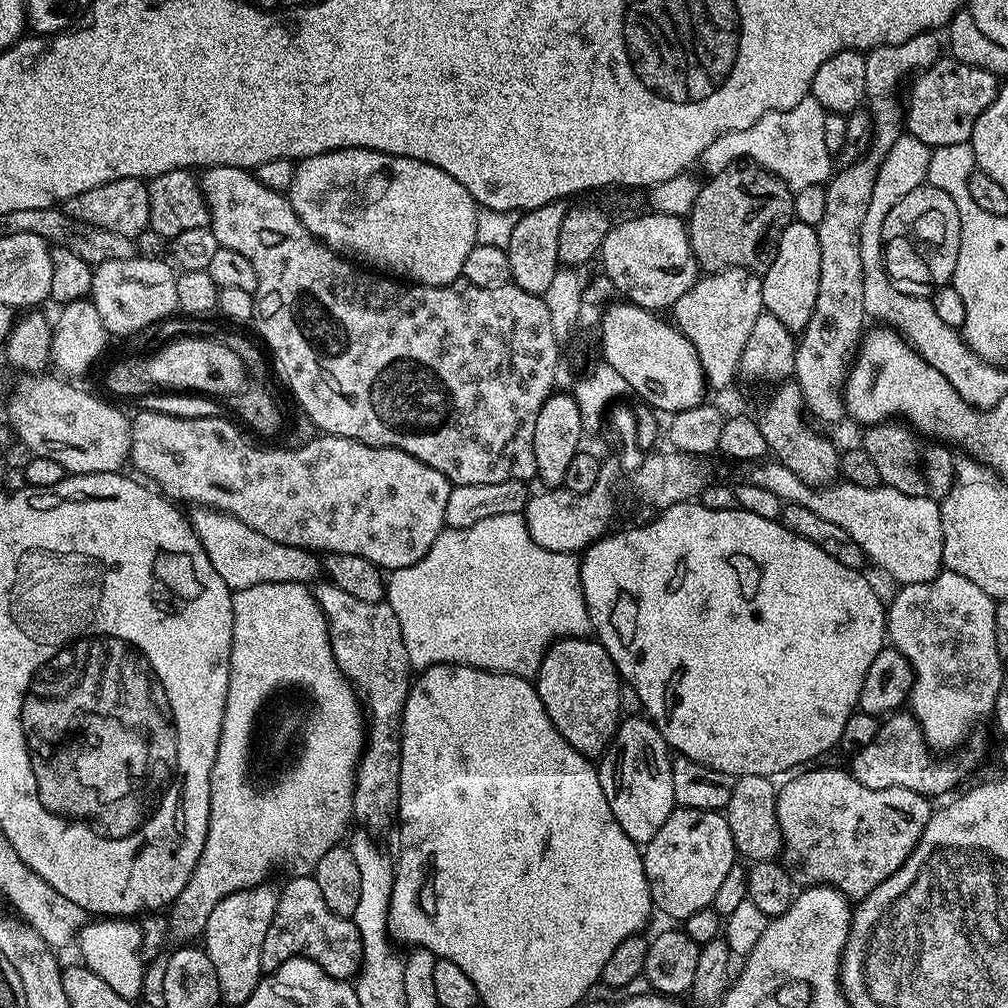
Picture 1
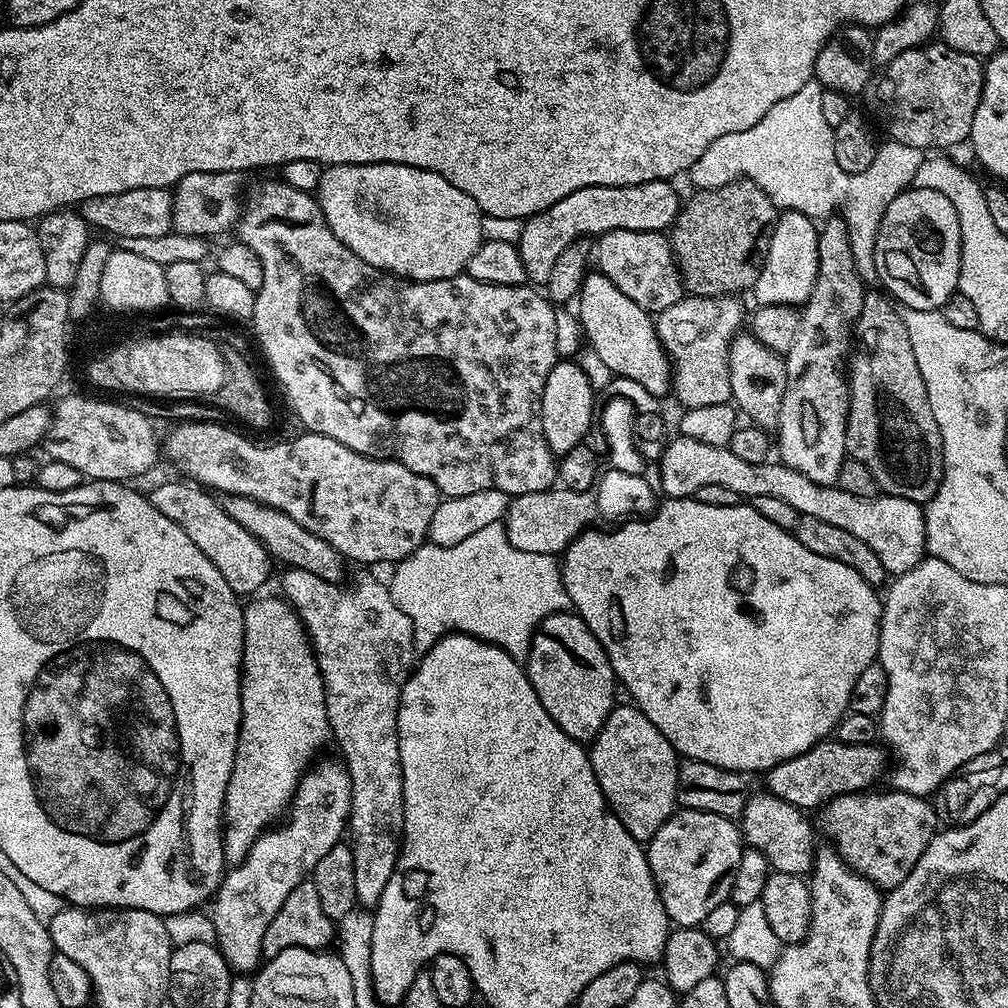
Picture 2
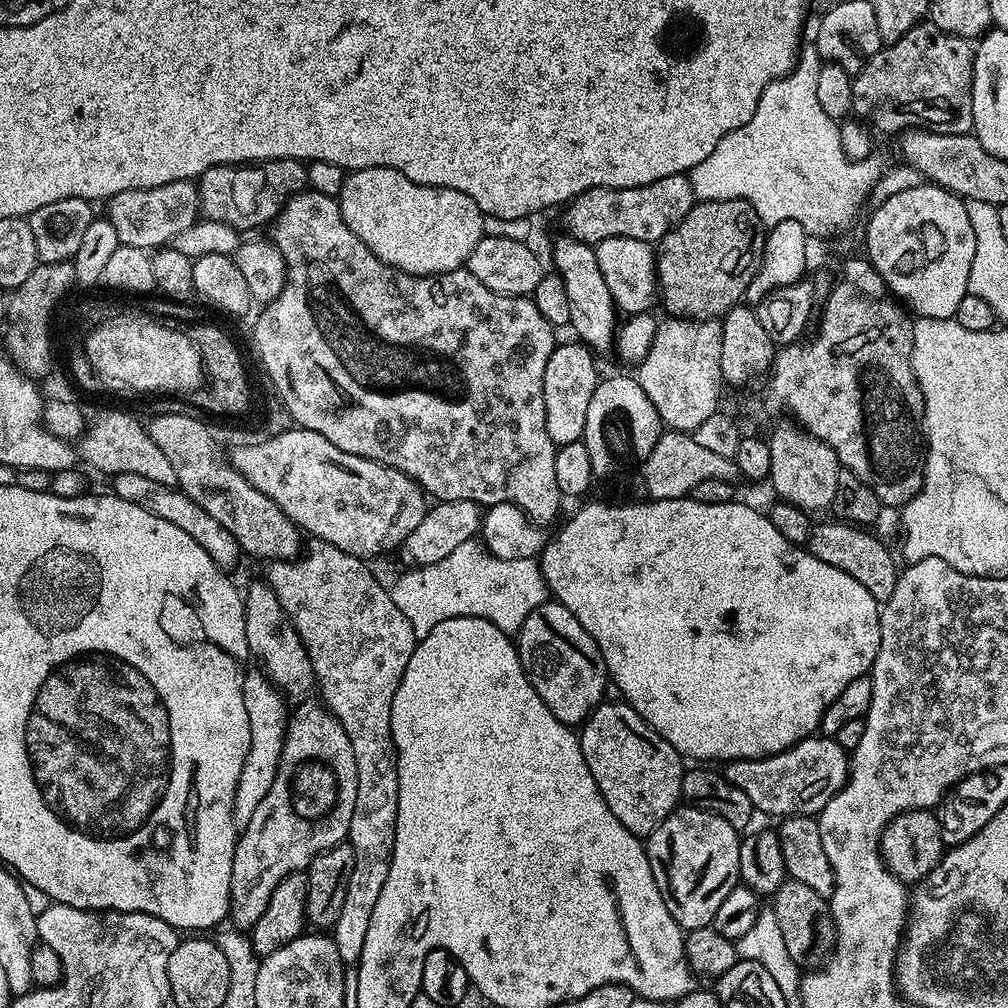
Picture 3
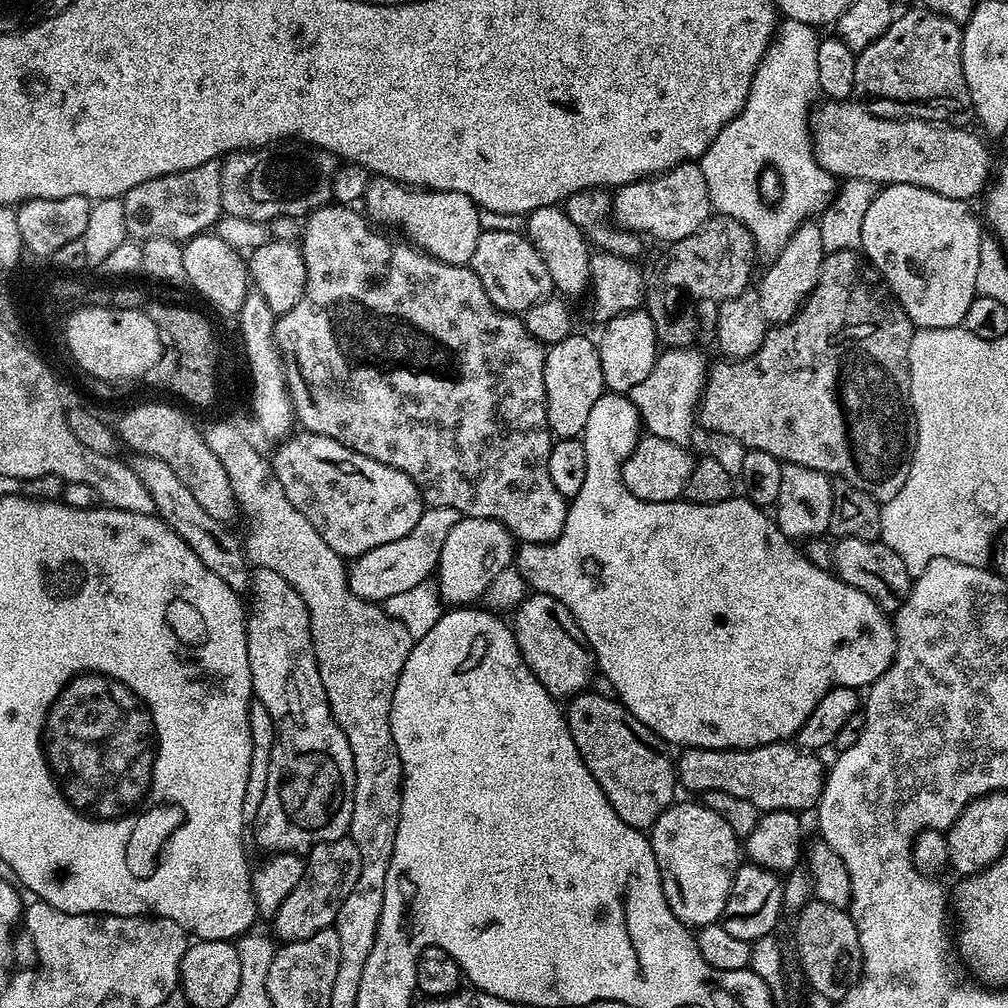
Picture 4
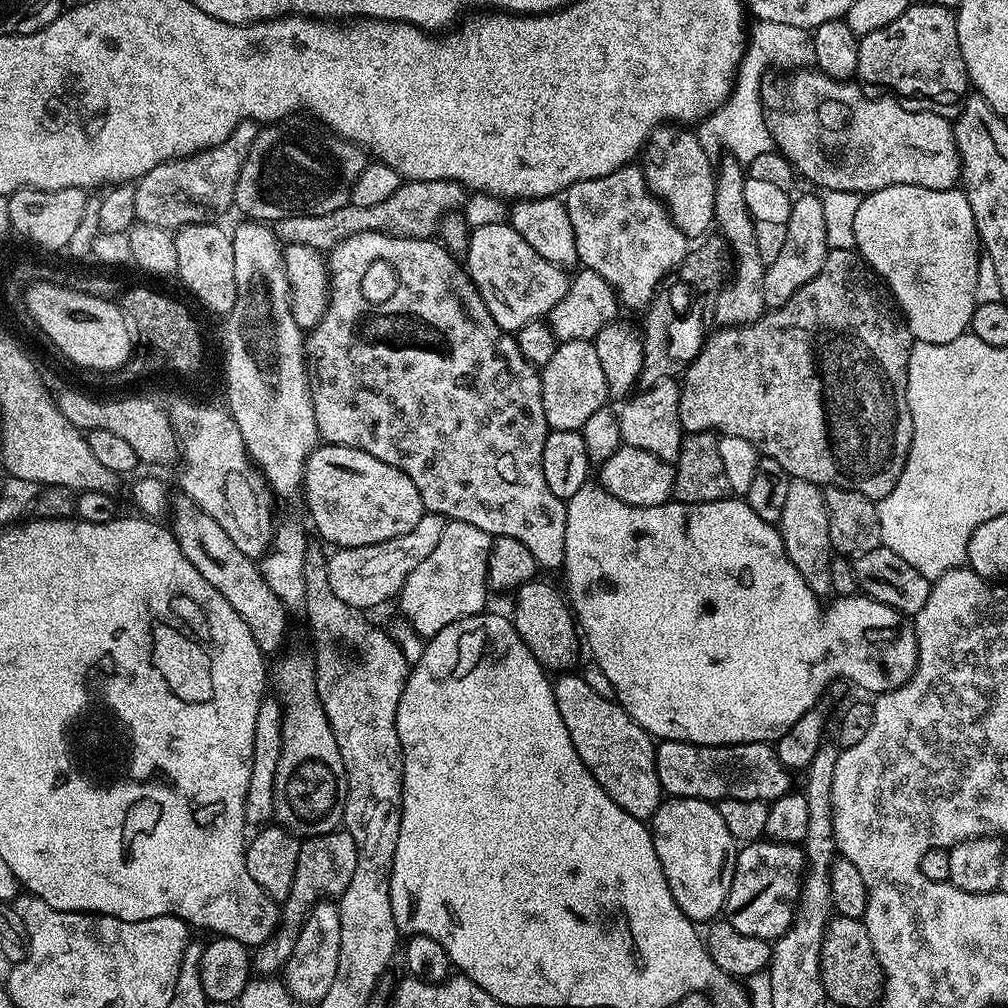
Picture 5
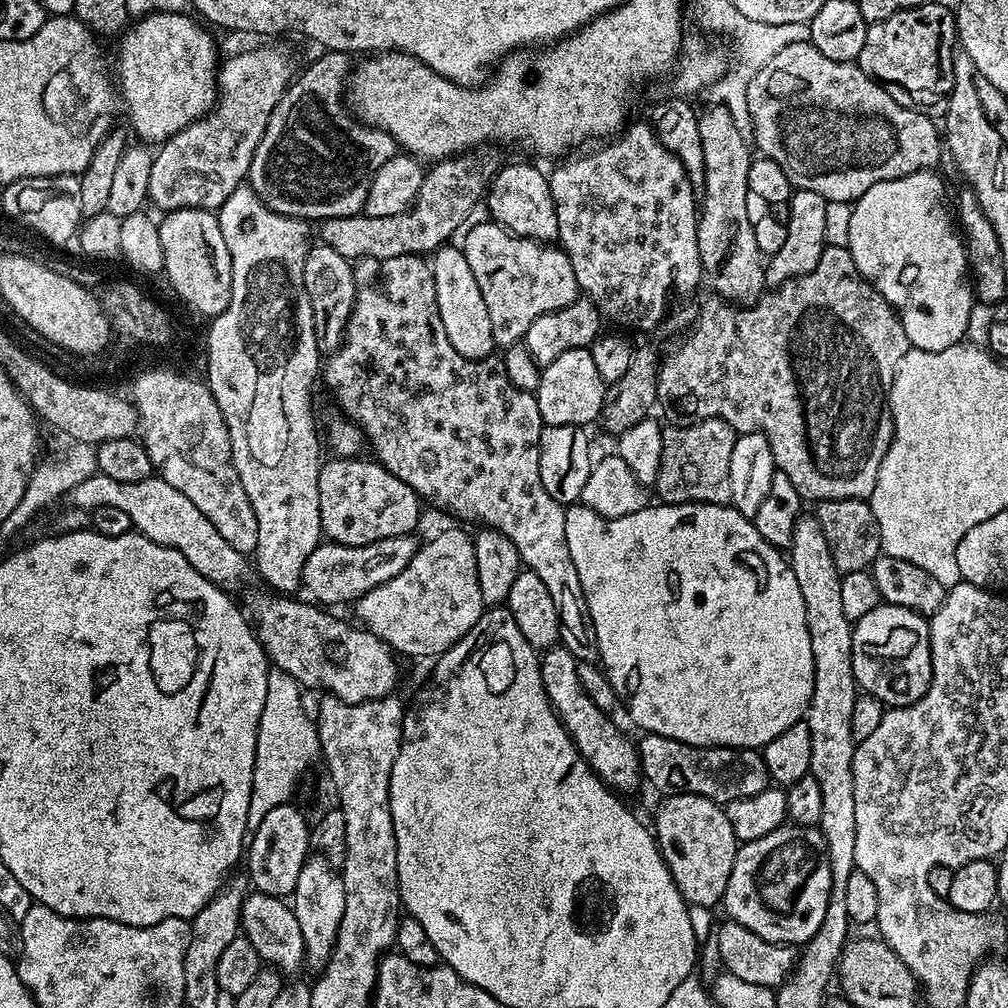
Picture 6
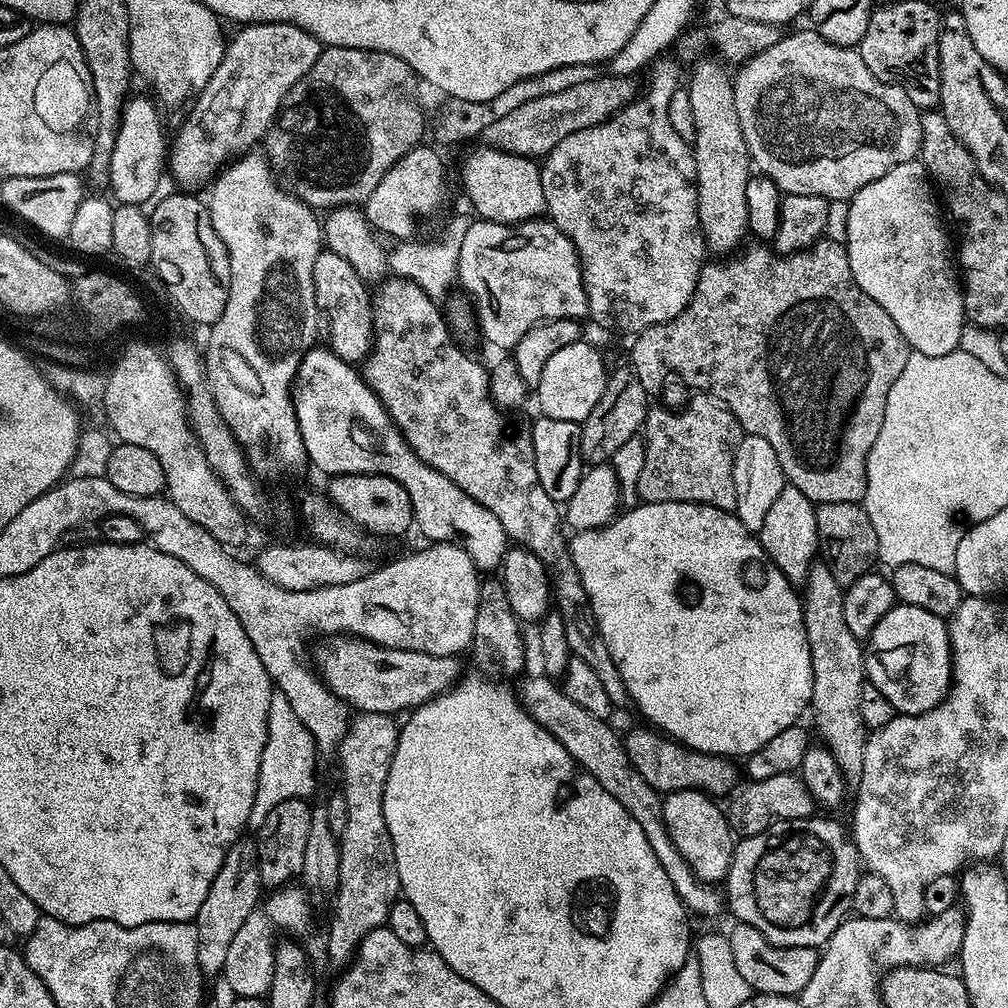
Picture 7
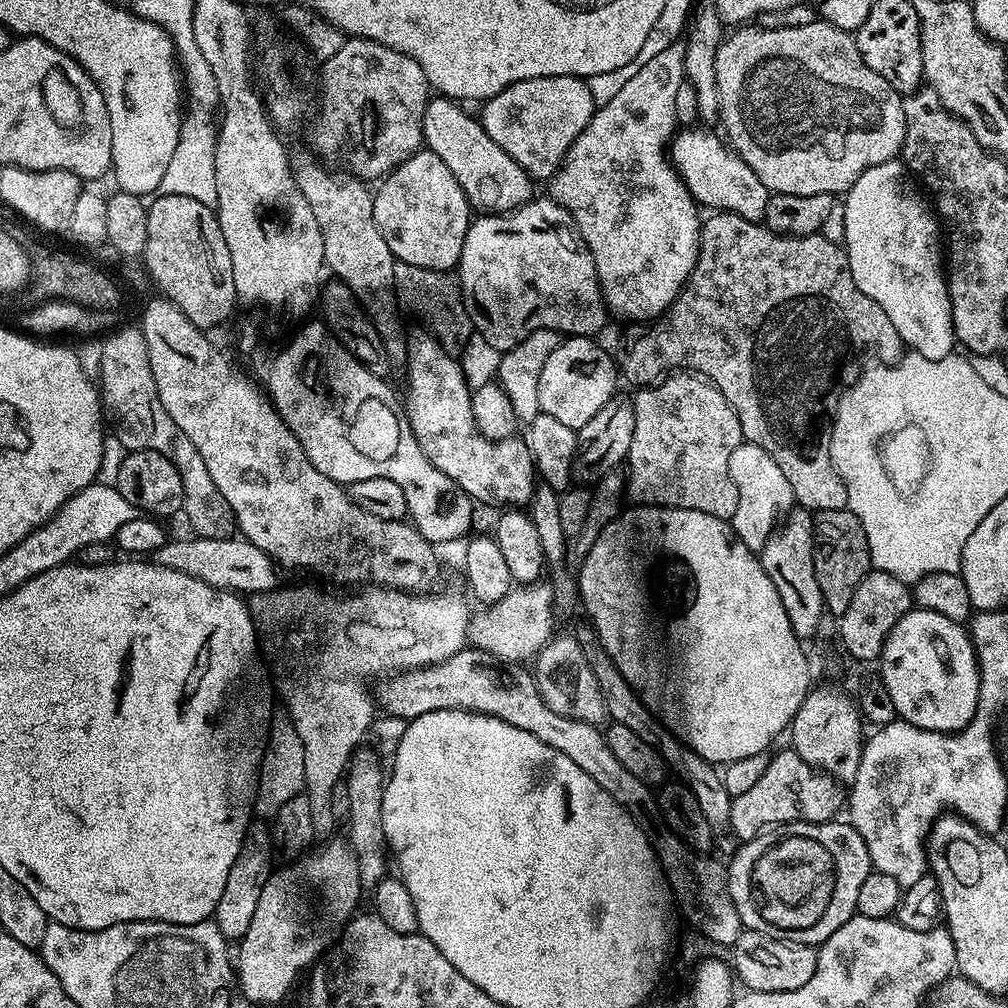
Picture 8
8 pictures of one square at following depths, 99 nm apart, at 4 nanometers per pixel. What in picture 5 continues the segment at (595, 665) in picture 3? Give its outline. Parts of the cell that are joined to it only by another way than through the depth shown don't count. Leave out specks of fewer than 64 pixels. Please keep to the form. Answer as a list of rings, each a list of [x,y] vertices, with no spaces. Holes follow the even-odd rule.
[[[533,578],[527,584],[521,584],[515,589],[516,616],[514,623],[516,633],[523,638],[530,654],[534,654],[536,661],[549,673],[564,674],[576,664],[576,659],[582,652],[582,640],[578,635],[578,625],[573,617],[571,607],[562,595],[561,589],[547,584],[541,578]]]

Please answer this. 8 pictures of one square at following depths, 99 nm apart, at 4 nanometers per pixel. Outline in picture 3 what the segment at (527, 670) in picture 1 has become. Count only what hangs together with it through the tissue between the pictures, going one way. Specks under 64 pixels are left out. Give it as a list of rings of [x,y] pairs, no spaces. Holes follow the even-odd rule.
[[[476,538],[462,542],[462,546],[453,550],[447,558],[442,558],[442,562],[409,569],[397,578],[396,585],[391,585],[390,591],[394,606],[406,614],[418,638],[430,634],[438,622],[459,616],[486,618],[486,622],[494,622],[498,630],[516,634],[522,622],[526,622],[526,614],[550,596],[548,584],[535,559],[498,558]]]

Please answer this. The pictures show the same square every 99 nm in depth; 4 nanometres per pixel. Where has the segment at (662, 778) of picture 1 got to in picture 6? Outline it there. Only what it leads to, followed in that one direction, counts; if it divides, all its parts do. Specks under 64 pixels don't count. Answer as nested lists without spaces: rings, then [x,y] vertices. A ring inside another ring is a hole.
[[[563,646],[547,649],[540,656],[540,673],[542,686],[546,690],[546,698],[552,703],[556,717],[564,723],[568,737],[576,743],[576,748],[593,772],[617,793],[632,792],[642,784],[640,771],[640,753],[637,745],[624,737],[624,732],[611,719],[609,713],[594,706],[586,690],[582,690],[582,682],[578,678],[578,661],[570,650]]]

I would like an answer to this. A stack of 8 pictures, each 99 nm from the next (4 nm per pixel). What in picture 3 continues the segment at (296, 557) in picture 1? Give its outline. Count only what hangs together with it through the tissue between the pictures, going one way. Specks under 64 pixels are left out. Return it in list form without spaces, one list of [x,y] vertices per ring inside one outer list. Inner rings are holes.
[[[118,474],[111,477],[110,484],[112,484],[111,491],[118,498],[126,498],[126,502],[134,502],[134,506],[142,506],[142,510],[150,510],[150,514],[158,514],[158,518],[166,518],[166,522],[178,526],[178,530],[186,530],[186,534],[190,534],[190,538],[194,538],[194,542],[198,542],[198,546],[202,546],[202,550],[206,550],[206,554],[214,558],[218,567],[232,570],[232,567],[242,560],[240,547],[230,534],[230,530],[222,526],[222,522],[210,518],[210,514],[206,514],[202,506],[195,504],[179,488],[162,486],[162,482],[154,482],[154,478],[142,478],[142,474]]]

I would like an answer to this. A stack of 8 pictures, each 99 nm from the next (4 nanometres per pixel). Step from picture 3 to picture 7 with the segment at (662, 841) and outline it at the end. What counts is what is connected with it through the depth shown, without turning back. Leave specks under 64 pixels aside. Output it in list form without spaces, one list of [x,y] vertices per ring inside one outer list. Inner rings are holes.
[[[697,788],[667,793],[663,801],[666,830],[678,854],[686,858],[690,870],[694,870],[694,874],[704,883],[715,885],[716,880],[723,881],[730,870],[734,851],[734,833],[728,825],[725,809],[721,805],[719,808],[716,805],[719,803],[707,792],[700,792]]]

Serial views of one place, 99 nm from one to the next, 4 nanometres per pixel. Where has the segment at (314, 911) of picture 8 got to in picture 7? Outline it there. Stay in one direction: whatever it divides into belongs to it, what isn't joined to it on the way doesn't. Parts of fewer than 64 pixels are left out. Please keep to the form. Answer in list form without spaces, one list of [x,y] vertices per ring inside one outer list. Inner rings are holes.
[[[285,886],[271,893],[272,916],[268,912],[257,910],[250,914],[250,918],[246,918],[246,922],[242,922],[242,927],[238,929],[238,934],[226,954],[222,973],[222,980],[228,983],[233,997],[264,998],[272,989],[278,947],[276,924],[284,932],[304,932],[311,926],[312,904],[308,901],[309,893],[303,887],[300,887],[301,889],[296,887]]]

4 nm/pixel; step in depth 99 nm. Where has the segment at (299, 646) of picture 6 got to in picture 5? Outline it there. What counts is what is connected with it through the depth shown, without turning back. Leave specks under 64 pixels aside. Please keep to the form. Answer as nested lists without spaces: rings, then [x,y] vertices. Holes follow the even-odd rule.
[[[183,494],[177,497],[170,504],[170,527],[176,535],[178,546],[182,546],[182,554],[186,554],[194,570],[198,570],[198,574],[202,574],[202,578],[206,578],[206,582],[210,582],[210,586],[214,586],[214,590],[218,590],[218,594],[222,594],[222,598],[234,606],[238,618],[250,626],[250,634],[254,634],[254,642],[258,642],[260,651],[265,654],[279,653],[279,648],[284,644],[284,635],[288,632],[290,612],[278,594],[266,586],[259,563],[242,554],[242,550],[238,550],[238,546],[234,546],[232,539],[226,535],[226,530],[222,530],[222,526],[218,526],[218,522],[214,522],[214,518],[203,512],[190,497]]]

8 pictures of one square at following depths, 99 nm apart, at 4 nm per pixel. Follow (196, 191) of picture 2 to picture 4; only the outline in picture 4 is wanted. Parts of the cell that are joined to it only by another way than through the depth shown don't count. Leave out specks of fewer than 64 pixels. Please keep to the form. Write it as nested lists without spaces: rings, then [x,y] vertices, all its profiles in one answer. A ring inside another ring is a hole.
[[[301,143],[300,148],[292,147],[296,146],[272,146],[267,150],[241,150],[225,155],[220,164],[224,212],[238,218],[273,222],[279,216],[307,217],[315,208],[329,203],[332,200],[332,183],[338,167],[337,157],[325,148],[313,148],[306,143]]]

